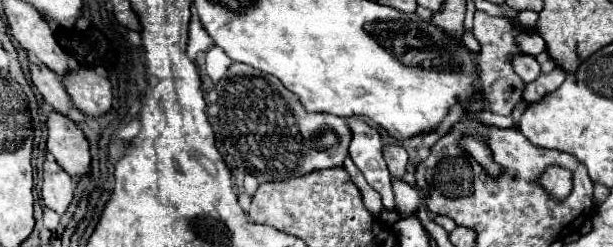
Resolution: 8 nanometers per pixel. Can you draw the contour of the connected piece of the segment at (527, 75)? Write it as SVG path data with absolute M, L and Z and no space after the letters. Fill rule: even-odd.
M513 54L513 56L509 56L509 64L513 66L513 70L517 72L517 76L525 84L527 82L533 82L541 74L541 68L535 62L535 58L533 56L527 56L527 54Z

